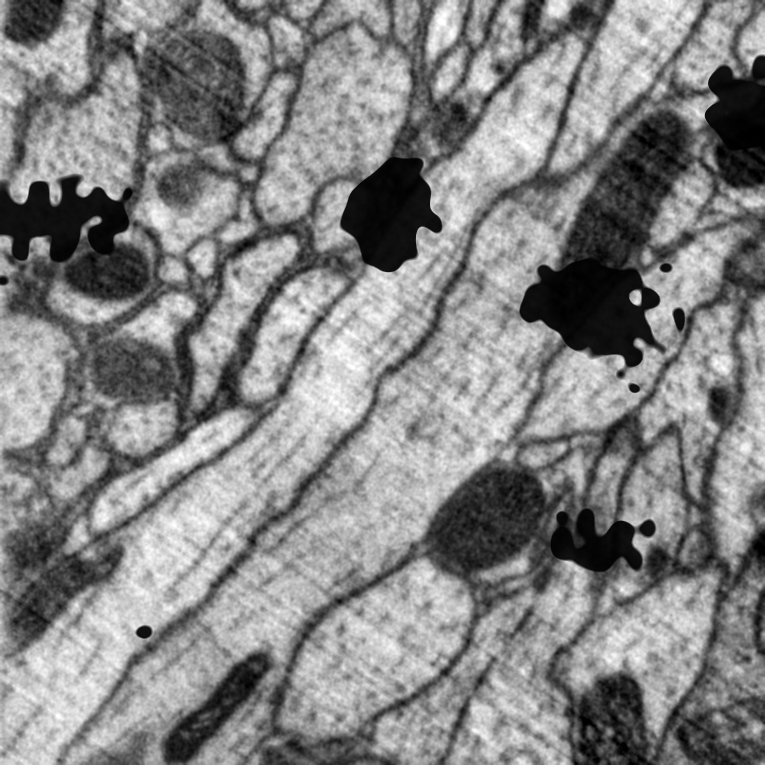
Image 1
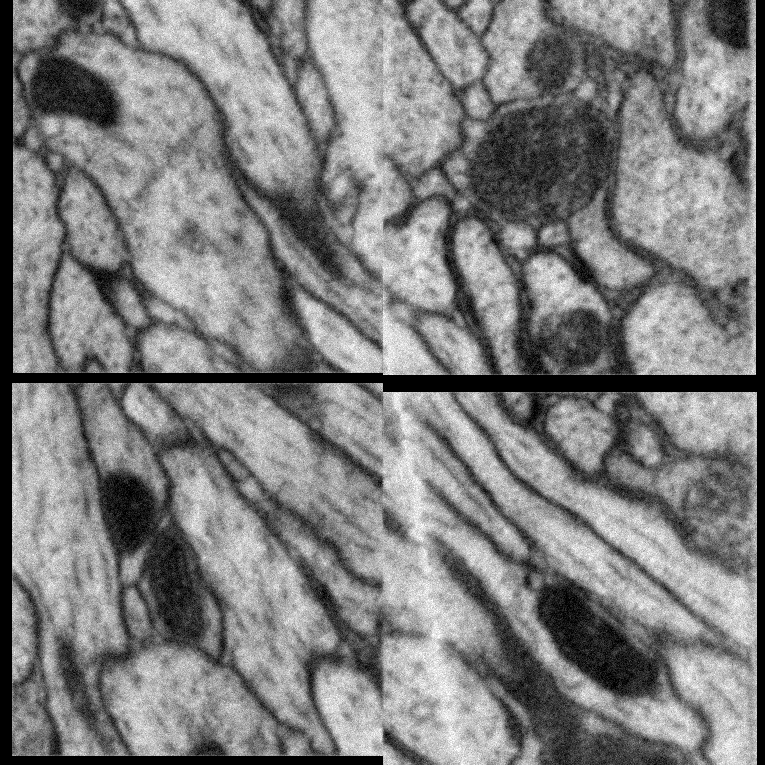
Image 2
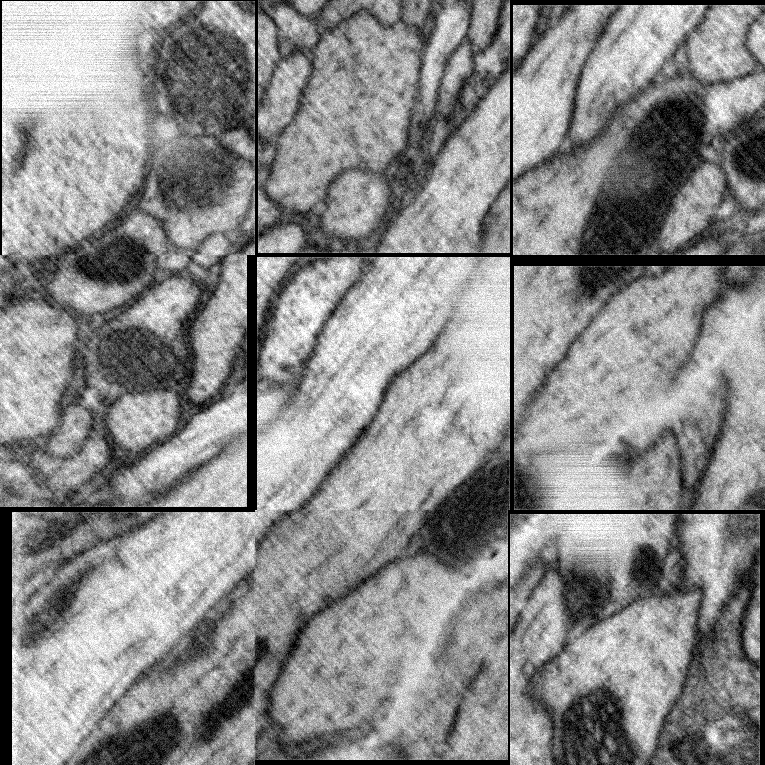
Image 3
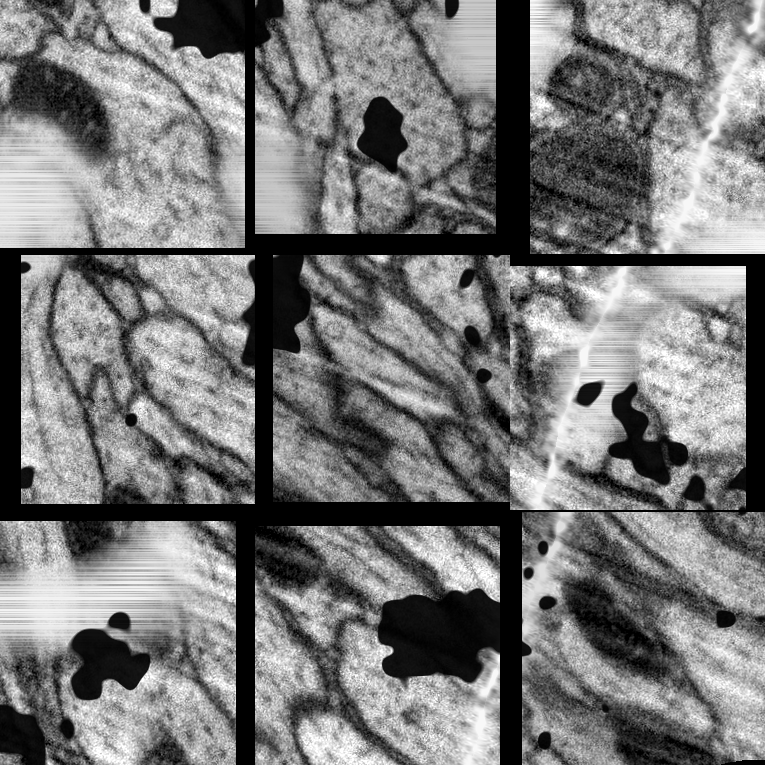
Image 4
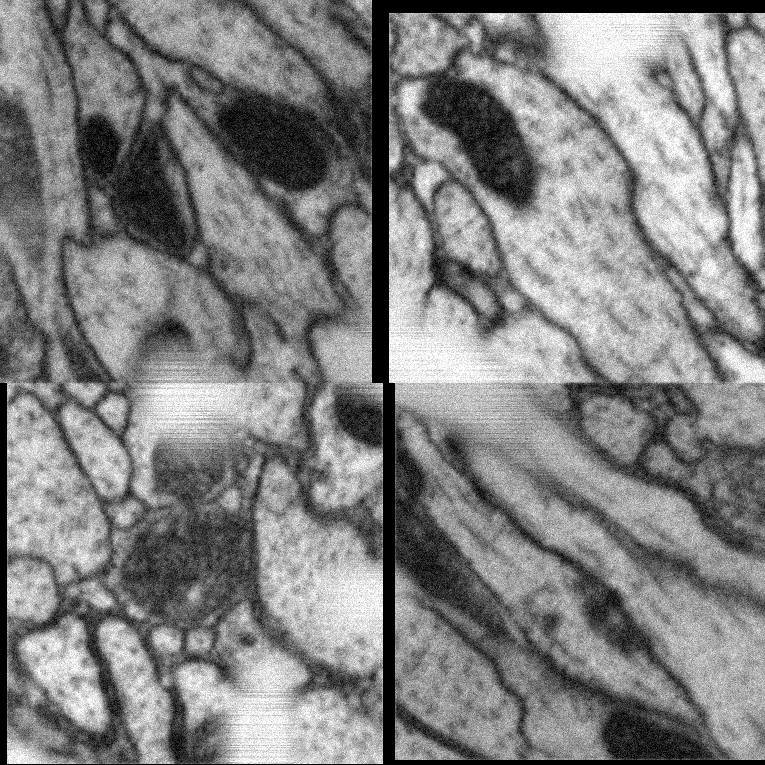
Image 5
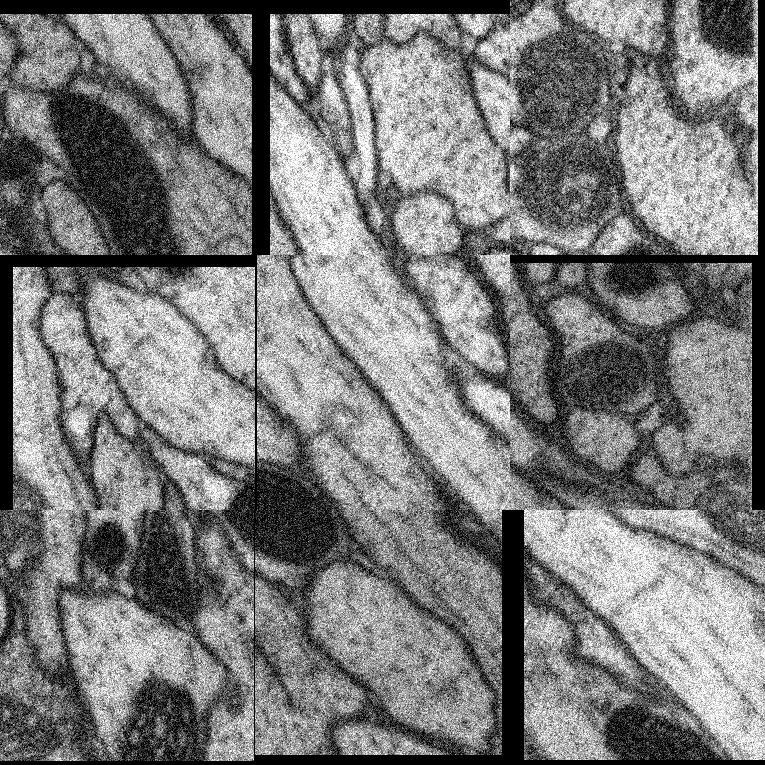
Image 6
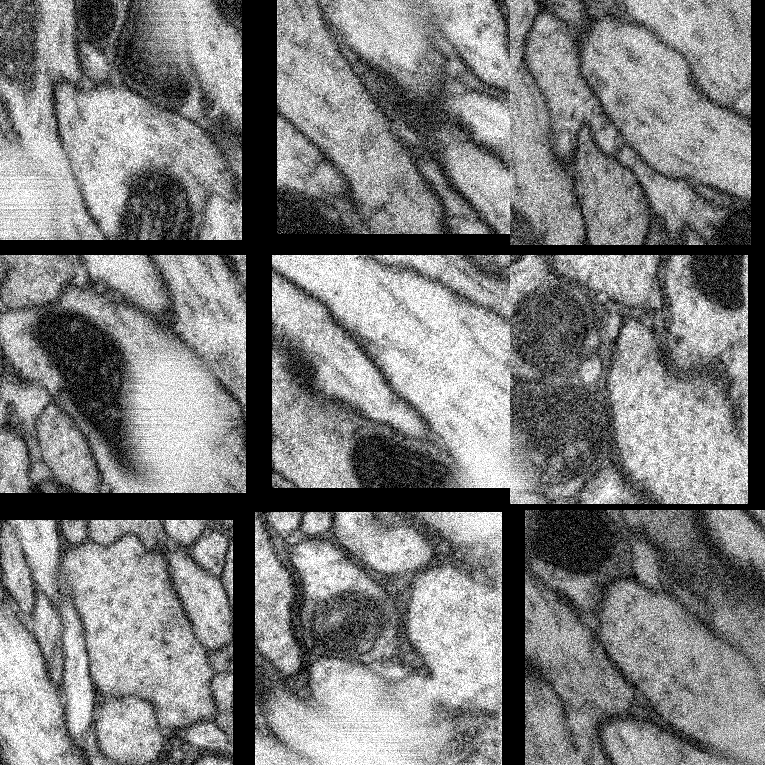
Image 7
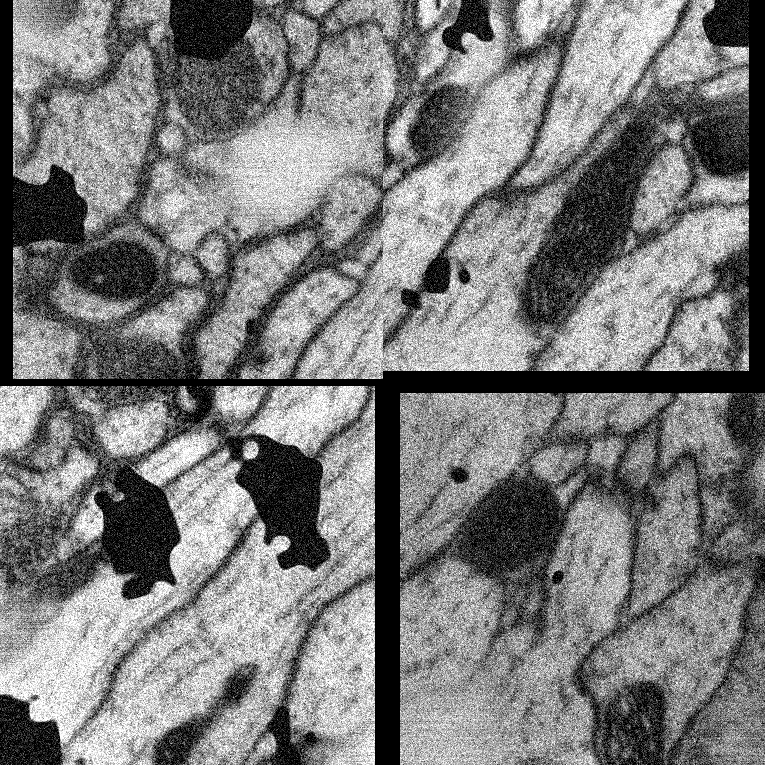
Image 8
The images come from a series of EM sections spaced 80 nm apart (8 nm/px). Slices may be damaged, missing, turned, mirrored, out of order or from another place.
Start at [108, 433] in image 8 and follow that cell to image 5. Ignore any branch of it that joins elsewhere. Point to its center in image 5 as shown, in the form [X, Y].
[613, 425]

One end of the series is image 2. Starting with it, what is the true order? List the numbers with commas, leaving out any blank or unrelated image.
2, 4, 5, 7, 6, 3, 1, 8

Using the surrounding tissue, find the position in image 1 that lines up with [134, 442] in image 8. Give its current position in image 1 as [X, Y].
[142, 439]

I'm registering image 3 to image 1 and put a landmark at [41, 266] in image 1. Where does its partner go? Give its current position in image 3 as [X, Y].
[39, 255]

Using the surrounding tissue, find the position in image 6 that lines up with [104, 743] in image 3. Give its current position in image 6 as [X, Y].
[692, 743]

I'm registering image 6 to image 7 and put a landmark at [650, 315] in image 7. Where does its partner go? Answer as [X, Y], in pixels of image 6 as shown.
[659, 67]

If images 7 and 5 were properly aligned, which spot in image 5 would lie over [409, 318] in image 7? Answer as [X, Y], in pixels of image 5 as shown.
[659, 589]

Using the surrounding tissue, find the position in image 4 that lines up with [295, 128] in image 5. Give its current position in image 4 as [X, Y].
[293, 535]

